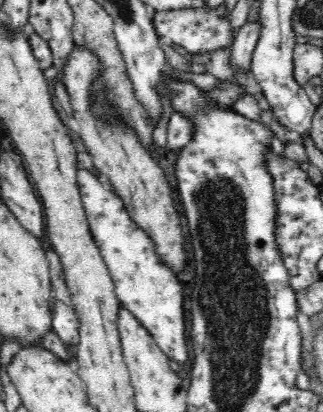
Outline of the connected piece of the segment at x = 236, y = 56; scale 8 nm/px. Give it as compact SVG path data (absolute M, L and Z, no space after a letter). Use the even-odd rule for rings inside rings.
M255 20L251 24L246 22L238 31L237 39L234 40L230 50L230 63L234 68L251 72L250 63L260 33L259 21Z

